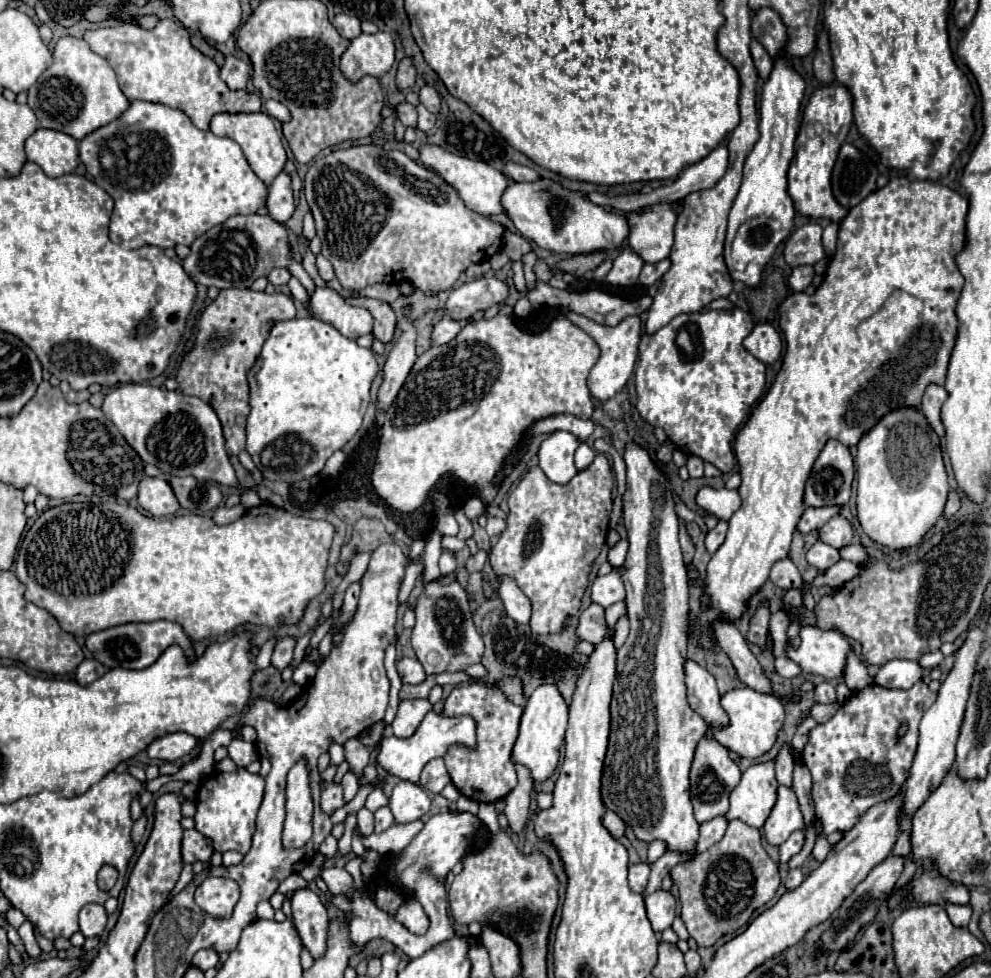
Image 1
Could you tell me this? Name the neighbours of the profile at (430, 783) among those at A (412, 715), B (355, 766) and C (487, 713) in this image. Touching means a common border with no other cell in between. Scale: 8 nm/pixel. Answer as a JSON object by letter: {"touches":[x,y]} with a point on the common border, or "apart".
{"A":"apart","B":"apart","C":{"touches":[447,770]}}

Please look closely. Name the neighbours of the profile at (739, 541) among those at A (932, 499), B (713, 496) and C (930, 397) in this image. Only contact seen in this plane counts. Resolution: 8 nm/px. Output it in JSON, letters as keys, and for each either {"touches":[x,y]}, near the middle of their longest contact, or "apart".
{"A":{"touches":[884,415]},"B":{"touches":[740,504]},"C":{"touches":[926,388]}}

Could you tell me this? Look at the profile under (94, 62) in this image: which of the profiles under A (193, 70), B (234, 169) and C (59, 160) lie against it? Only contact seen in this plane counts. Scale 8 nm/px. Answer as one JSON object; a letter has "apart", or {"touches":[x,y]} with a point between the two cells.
{"A":{"touches":[110,67]},"B":{"touches":[104,125]},"C":{"touches":[60,131]}}

